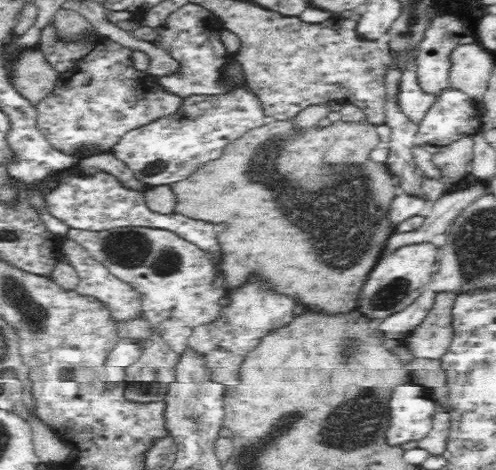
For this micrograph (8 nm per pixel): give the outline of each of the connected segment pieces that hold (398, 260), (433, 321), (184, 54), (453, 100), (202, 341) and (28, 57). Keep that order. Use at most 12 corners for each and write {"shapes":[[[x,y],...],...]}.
{"shapes":[[[432,243],[382,254],[357,298],[383,321],[412,306],[436,272]],[[436,292],[404,346],[414,358],[440,360],[452,340],[455,292]],[[187,3],[156,31],[178,62],[156,86],[181,99],[221,92],[217,70],[236,53],[222,27]],[[445,88],[418,123],[420,143],[475,136],[476,100]],[[250,272],[194,329],[216,380],[230,387],[260,336],[292,320],[294,300]],[[38,45],[13,64],[13,88],[38,106],[59,72]]]}

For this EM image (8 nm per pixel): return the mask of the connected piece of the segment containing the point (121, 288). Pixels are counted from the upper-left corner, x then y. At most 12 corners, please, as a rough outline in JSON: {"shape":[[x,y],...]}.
{"shape":[[67,239],[63,259],[80,294],[104,303],[115,321],[142,313],[140,294]]}

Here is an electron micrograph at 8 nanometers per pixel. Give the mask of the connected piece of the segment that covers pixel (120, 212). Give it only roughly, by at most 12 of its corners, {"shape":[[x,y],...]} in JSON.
{"shape":[[110,174],[68,176],[45,198],[69,229],[160,229],[205,252],[213,224],[152,213]]}

